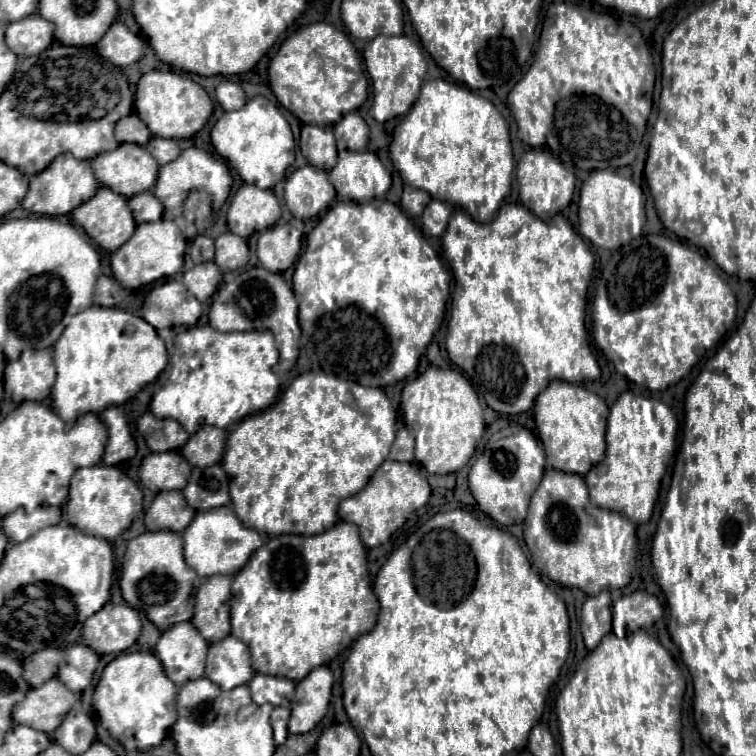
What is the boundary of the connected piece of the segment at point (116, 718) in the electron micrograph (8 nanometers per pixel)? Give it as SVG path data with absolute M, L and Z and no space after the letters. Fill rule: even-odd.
M127 652L111 660L93 694L93 708L109 734L127 750L159 746L171 724L175 724L177 686L167 680L163 666L151 652Z

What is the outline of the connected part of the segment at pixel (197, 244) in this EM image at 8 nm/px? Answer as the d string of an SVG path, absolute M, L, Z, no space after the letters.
M197 236L193 242L191 242L191 258L195 264L199 262L209 262L213 260L213 254L215 254L215 248L213 248L213 240L207 238L207 236Z

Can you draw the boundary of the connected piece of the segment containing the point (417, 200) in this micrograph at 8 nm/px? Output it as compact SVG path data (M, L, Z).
M405 186L403 196L401 196L401 206L403 206L403 210L407 214L421 216L423 208L429 204L429 200L431 200L431 196L427 196L427 192L411 188L411 186Z

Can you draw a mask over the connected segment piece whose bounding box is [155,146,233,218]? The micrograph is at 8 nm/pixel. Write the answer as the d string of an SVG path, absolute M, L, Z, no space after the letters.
M191 146L191 148L183 150L177 160L159 168L159 178L155 184L155 196L159 196L159 200L163 200L167 214L171 214L173 218L179 218L179 208L183 206L183 200L185 200L189 190L203 188L205 192L211 192L211 196L215 200L215 212L217 212L223 206L223 202L227 200L231 184L233 184L233 178L229 174L227 164L221 158L215 158L213 154Z

